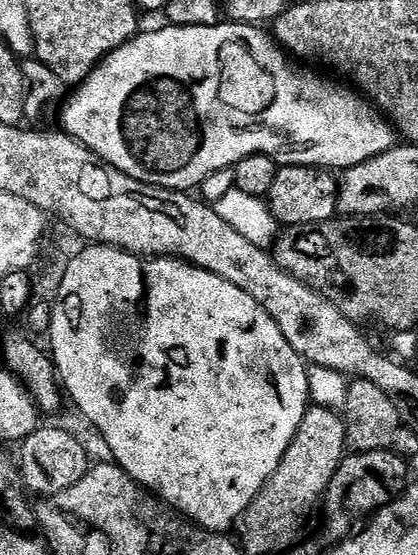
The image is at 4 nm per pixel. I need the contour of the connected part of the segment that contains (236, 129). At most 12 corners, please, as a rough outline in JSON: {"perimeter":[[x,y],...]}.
{"perimeter":[[240,23],[142,32],[64,132],[160,189],[398,144]]}

